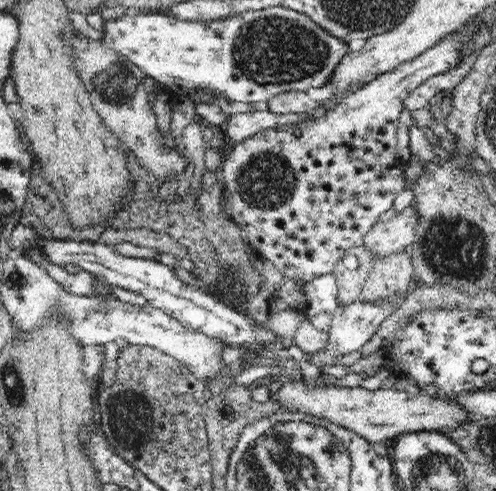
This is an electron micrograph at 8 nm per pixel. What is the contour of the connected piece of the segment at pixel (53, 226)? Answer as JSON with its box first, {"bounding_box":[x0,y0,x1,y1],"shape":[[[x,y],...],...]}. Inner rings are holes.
{"bounding_box":[21,163,101,241],"shape":[[[35,163],[35,171],[31,170],[31,183],[23,206],[21,224],[34,227],[46,240],[65,239],[96,241],[101,235],[101,228],[85,228],[75,230],[67,219],[55,191],[45,183],[39,171],[39,163]]]}

